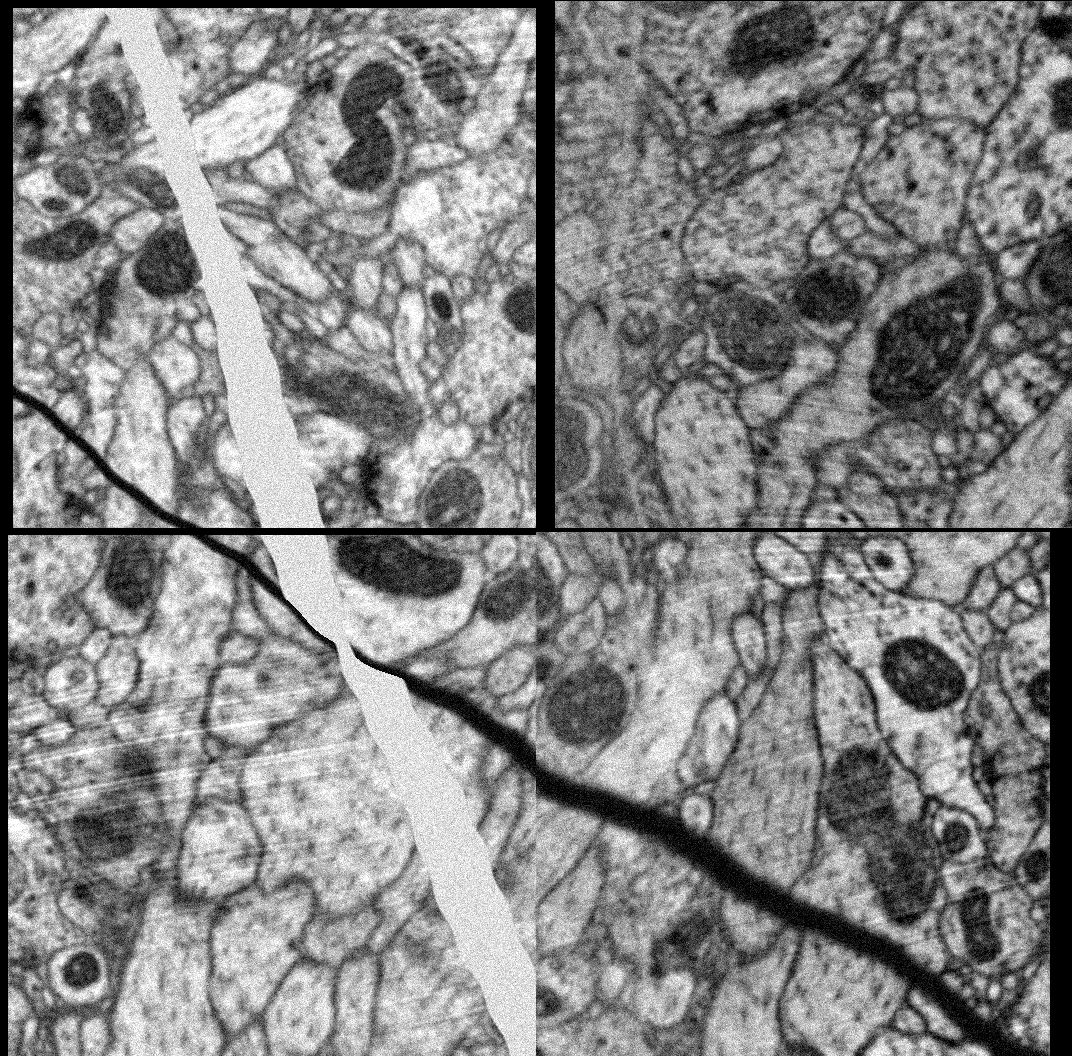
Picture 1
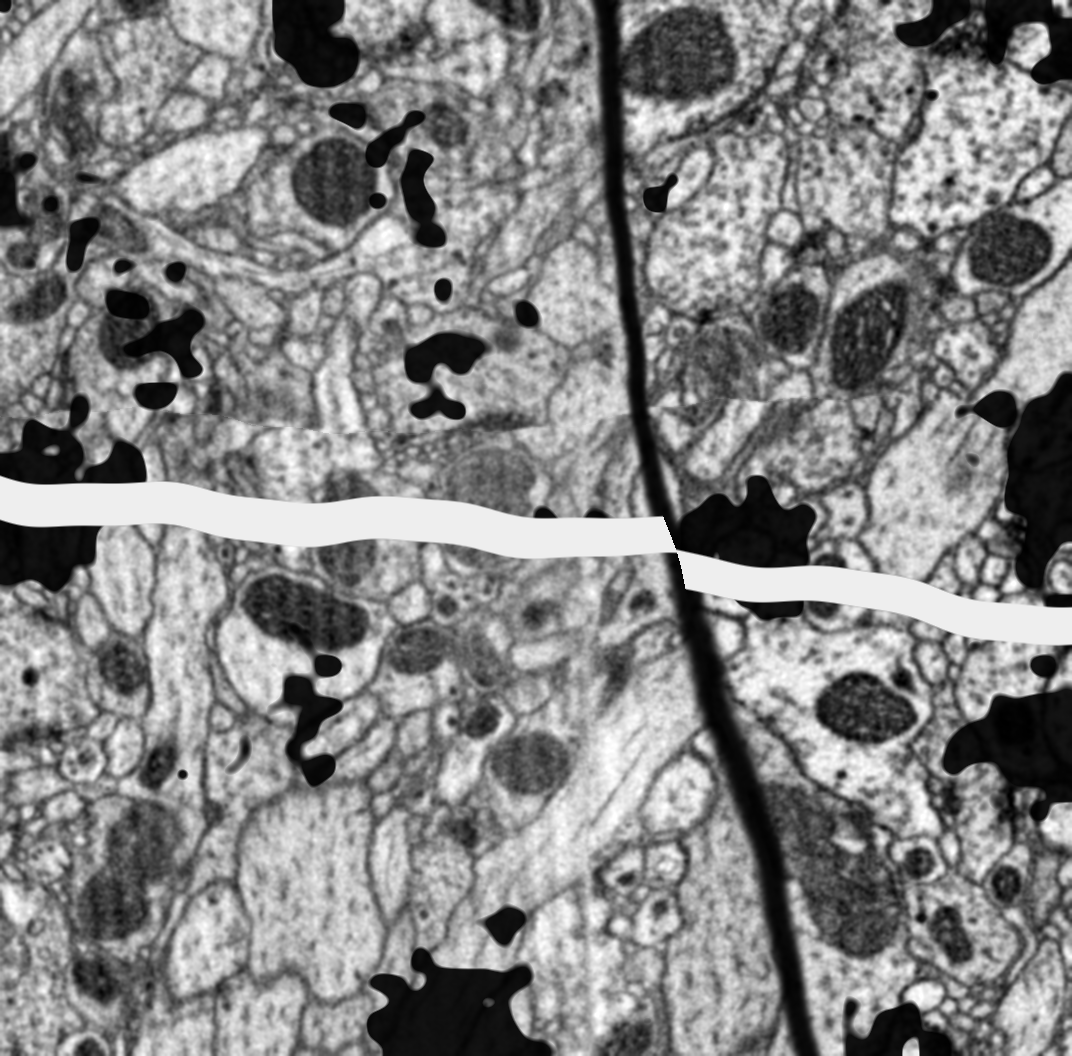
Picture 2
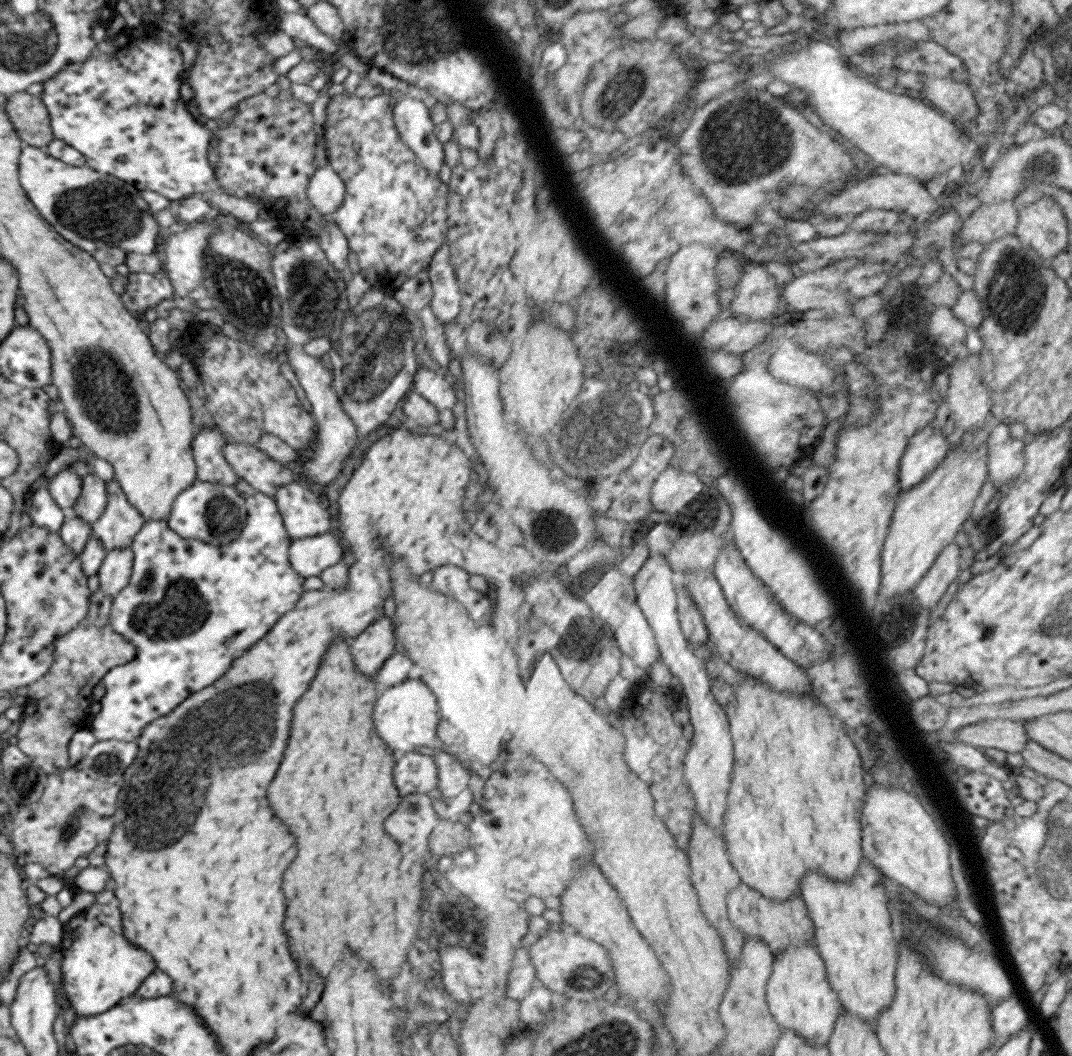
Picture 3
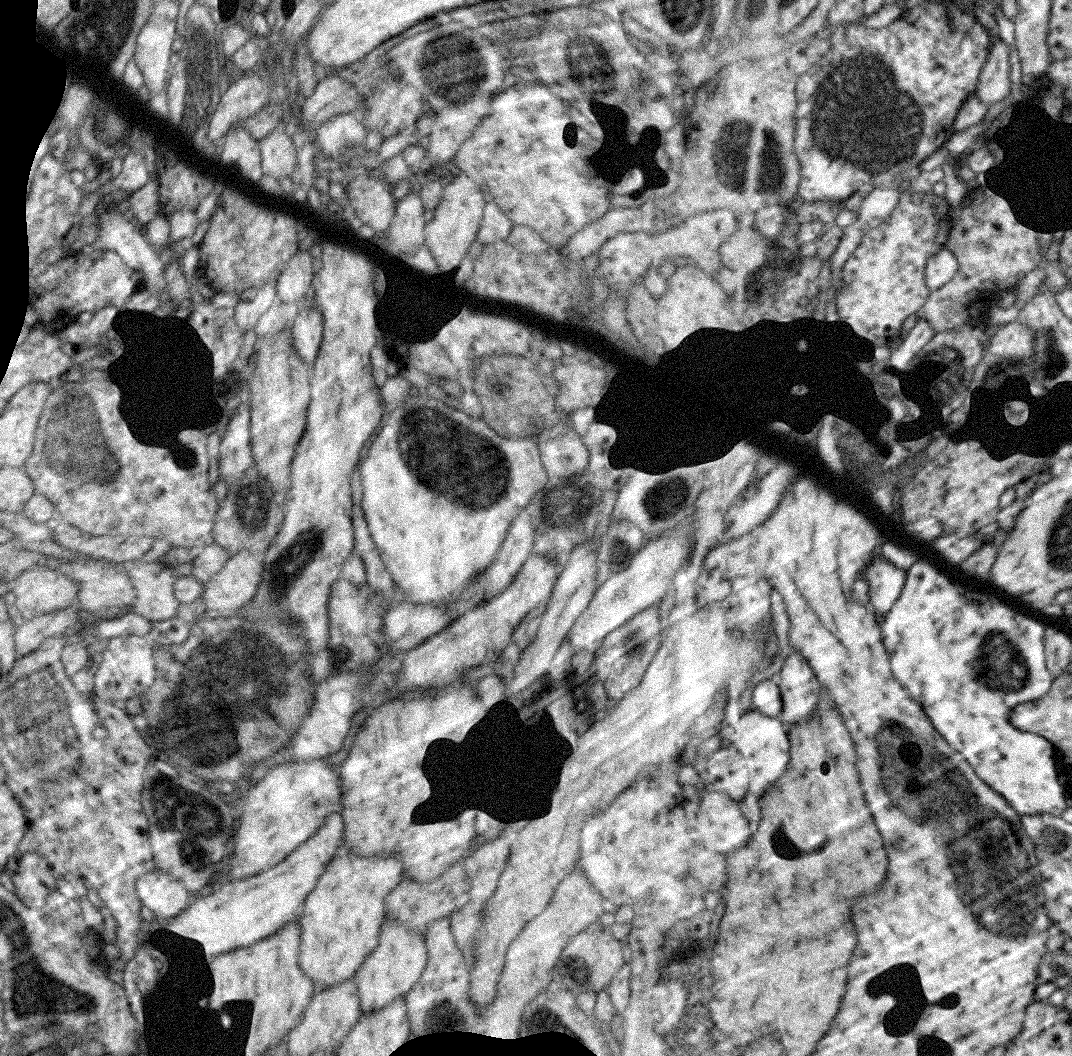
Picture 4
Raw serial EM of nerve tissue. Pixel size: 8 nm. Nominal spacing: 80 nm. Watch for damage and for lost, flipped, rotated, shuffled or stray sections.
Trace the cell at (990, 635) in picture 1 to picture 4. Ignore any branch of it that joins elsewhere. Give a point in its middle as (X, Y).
(1059, 648)

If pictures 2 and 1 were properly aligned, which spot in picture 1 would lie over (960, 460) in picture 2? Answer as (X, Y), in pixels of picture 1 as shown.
(1038, 489)

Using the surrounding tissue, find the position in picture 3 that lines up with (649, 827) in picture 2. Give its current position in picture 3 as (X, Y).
(435, 734)

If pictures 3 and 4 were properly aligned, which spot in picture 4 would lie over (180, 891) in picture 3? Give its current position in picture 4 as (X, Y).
(972, 970)

